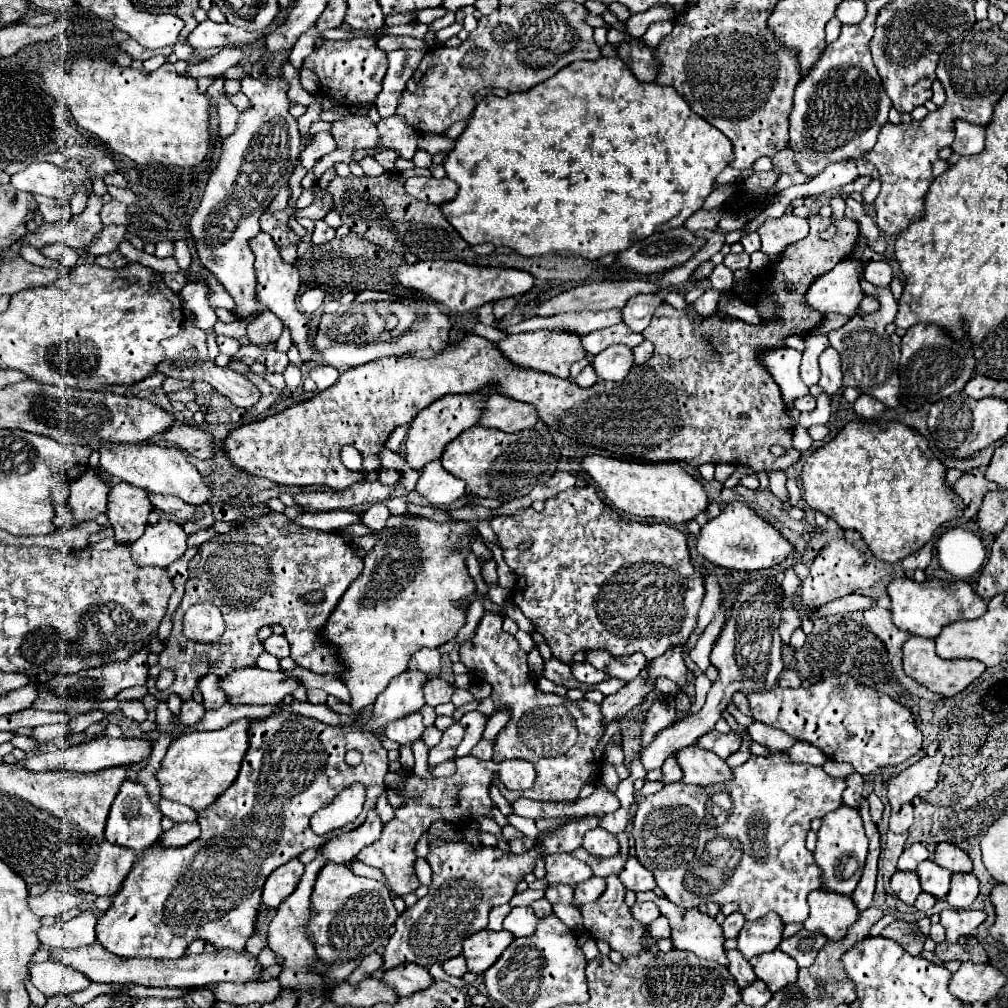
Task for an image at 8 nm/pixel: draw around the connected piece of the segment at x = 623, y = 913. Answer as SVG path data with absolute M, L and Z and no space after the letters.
M608 875L606 877L606 891L602 893L602 897L588 903L588 905L582 905L580 909L582 909L582 917L584 917L584 927L590 931L590 935L594 939L606 941L612 949L620 951L626 957L626 955L638 955L644 949L642 947L644 927L632 919L630 909L624 903L624 891L626 891L626 887L620 883L618 875Z

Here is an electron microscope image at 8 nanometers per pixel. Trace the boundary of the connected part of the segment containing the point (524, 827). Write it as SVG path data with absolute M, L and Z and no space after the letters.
M515 814L507 816L507 819L510 825L523 832L525 836L534 842L543 836L543 832L539 831L532 819L522 818Z

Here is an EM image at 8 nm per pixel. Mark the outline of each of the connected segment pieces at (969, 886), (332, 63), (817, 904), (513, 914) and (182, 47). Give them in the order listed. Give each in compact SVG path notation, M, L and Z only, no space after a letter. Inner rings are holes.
M954 873L952 885L946 895L946 901L954 909L968 909L978 897L978 879L974 873Z
M324 39L322 47L310 53L304 61L306 69L312 69L322 85L322 91L340 105L360 105L360 103L374 103L382 89L382 79L388 69L386 53L376 47L374 39L346 39L346 41L330 41Z
M812 891L808 895L810 915L804 921L808 931L818 931L832 941L838 941L846 935L846 931L856 923L860 911L856 903L848 895L838 895L832 891Z
M514 907L504 919L504 929L514 937L528 937L534 933L538 917L532 913L532 907Z
M177 43L174 46L173 52L177 56L178 59L186 60L192 64L199 63L200 60L192 56L192 51L193 49L188 43L184 43L184 44Z

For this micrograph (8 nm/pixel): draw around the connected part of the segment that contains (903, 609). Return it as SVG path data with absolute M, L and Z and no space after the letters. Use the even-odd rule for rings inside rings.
M894 579L888 585L888 595L892 601L892 623L908 631L910 635L920 635L934 639L944 625L960 621L960 619L978 619L986 613L986 601L978 597L970 583L966 581L944 581L944 579L932 579L926 583L916 583L910 579Z

